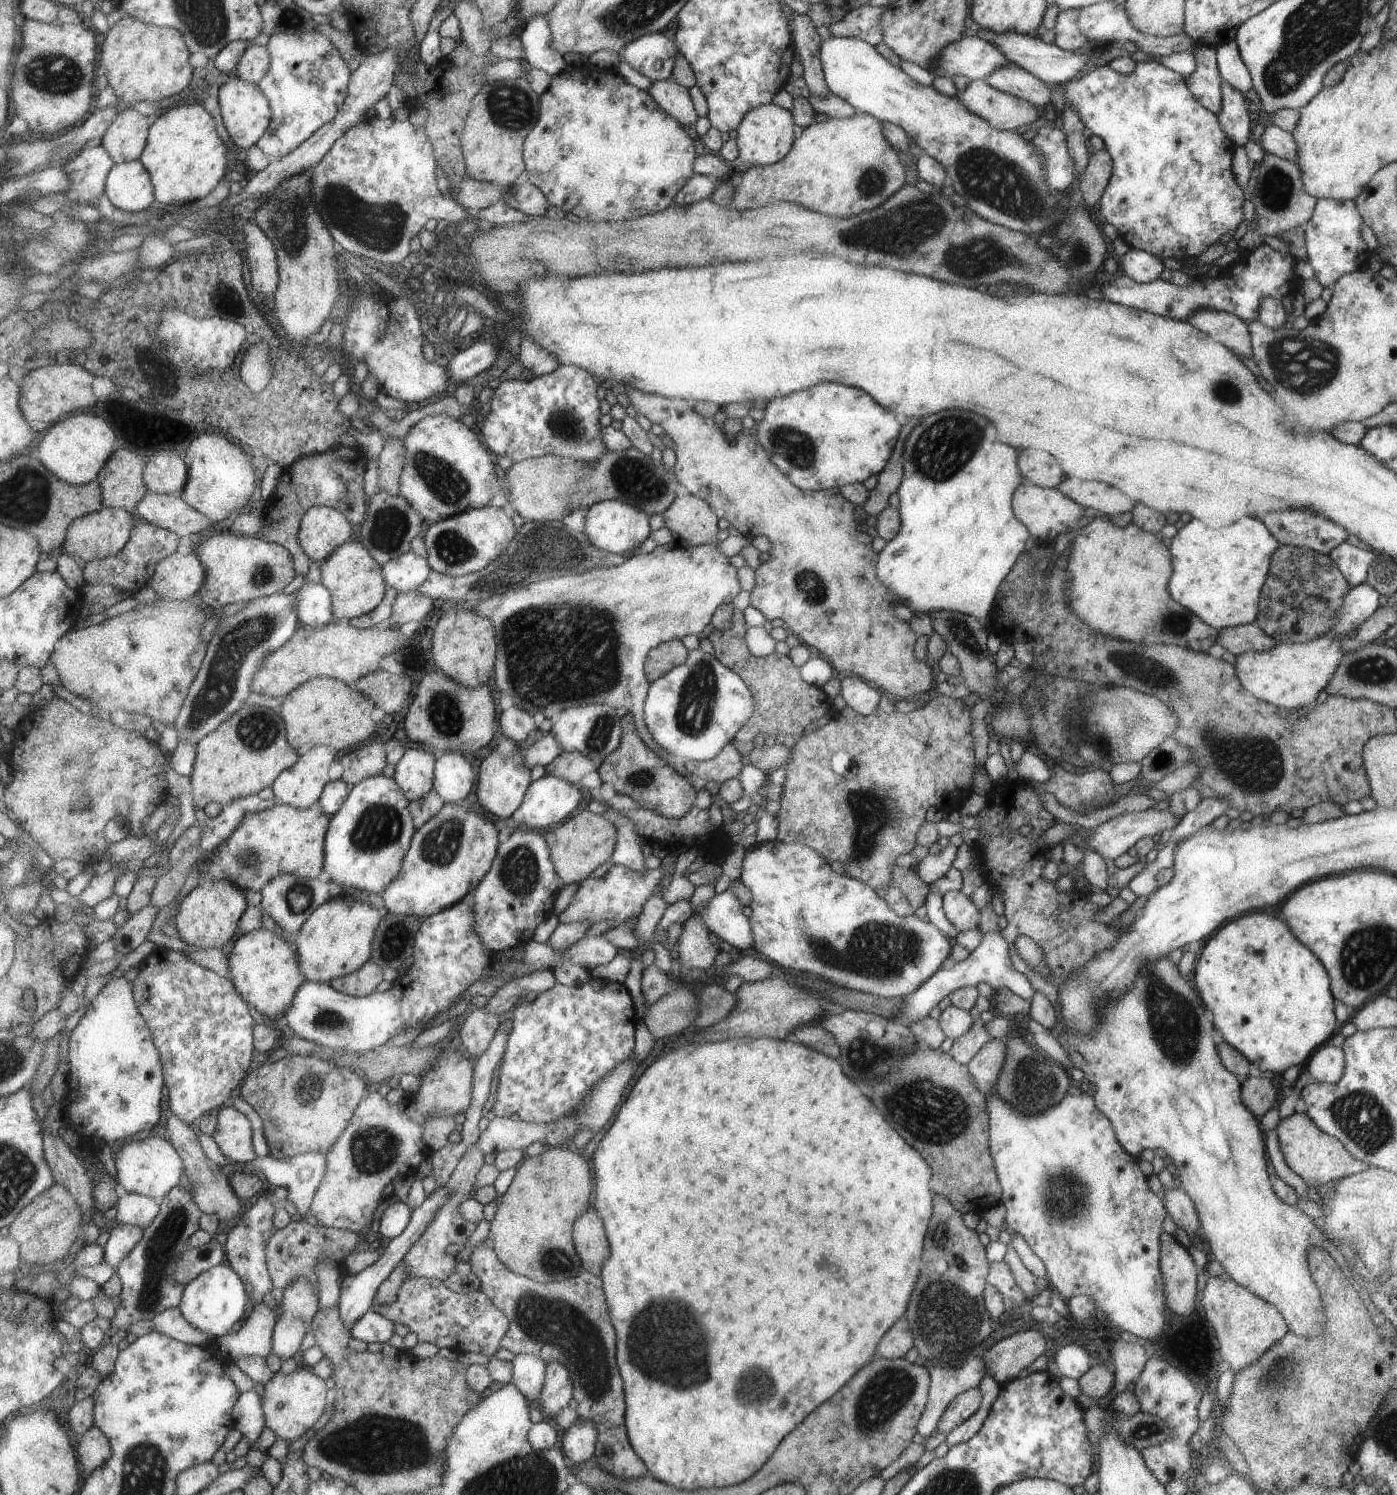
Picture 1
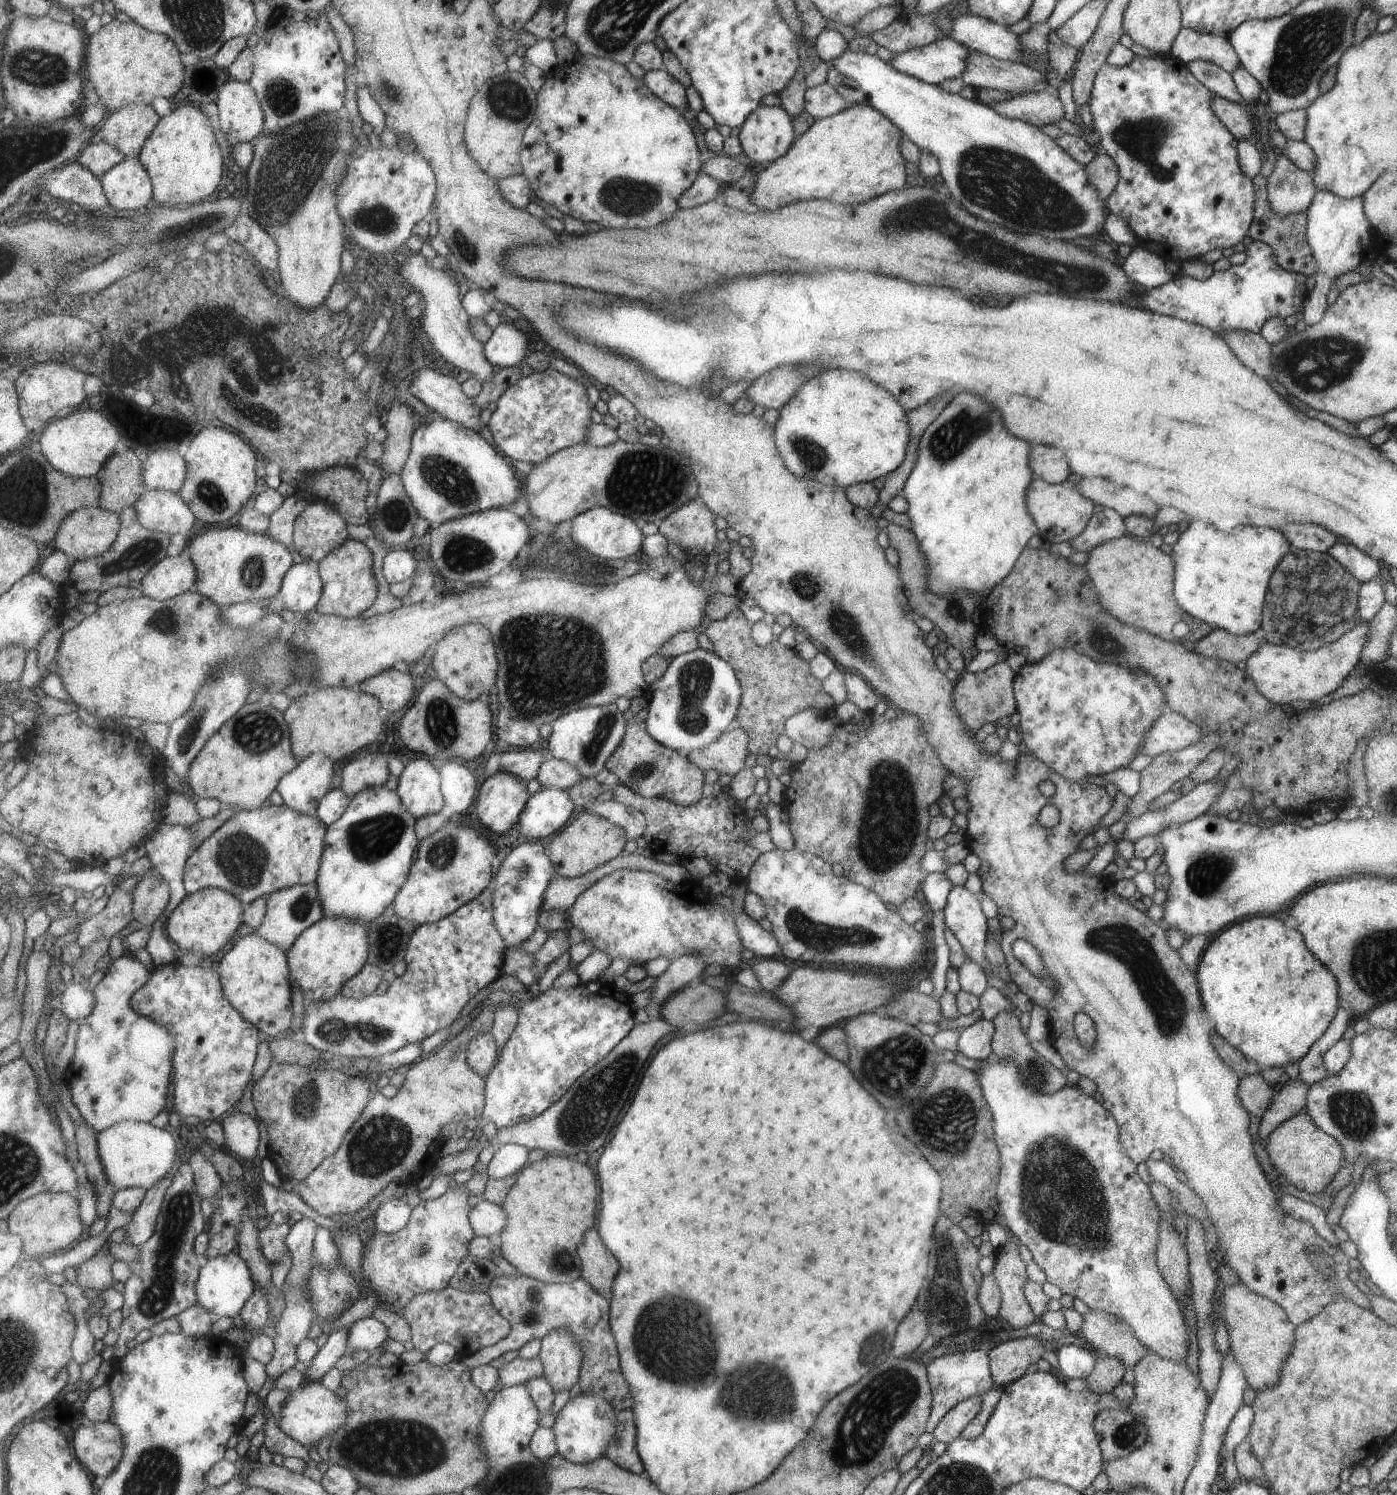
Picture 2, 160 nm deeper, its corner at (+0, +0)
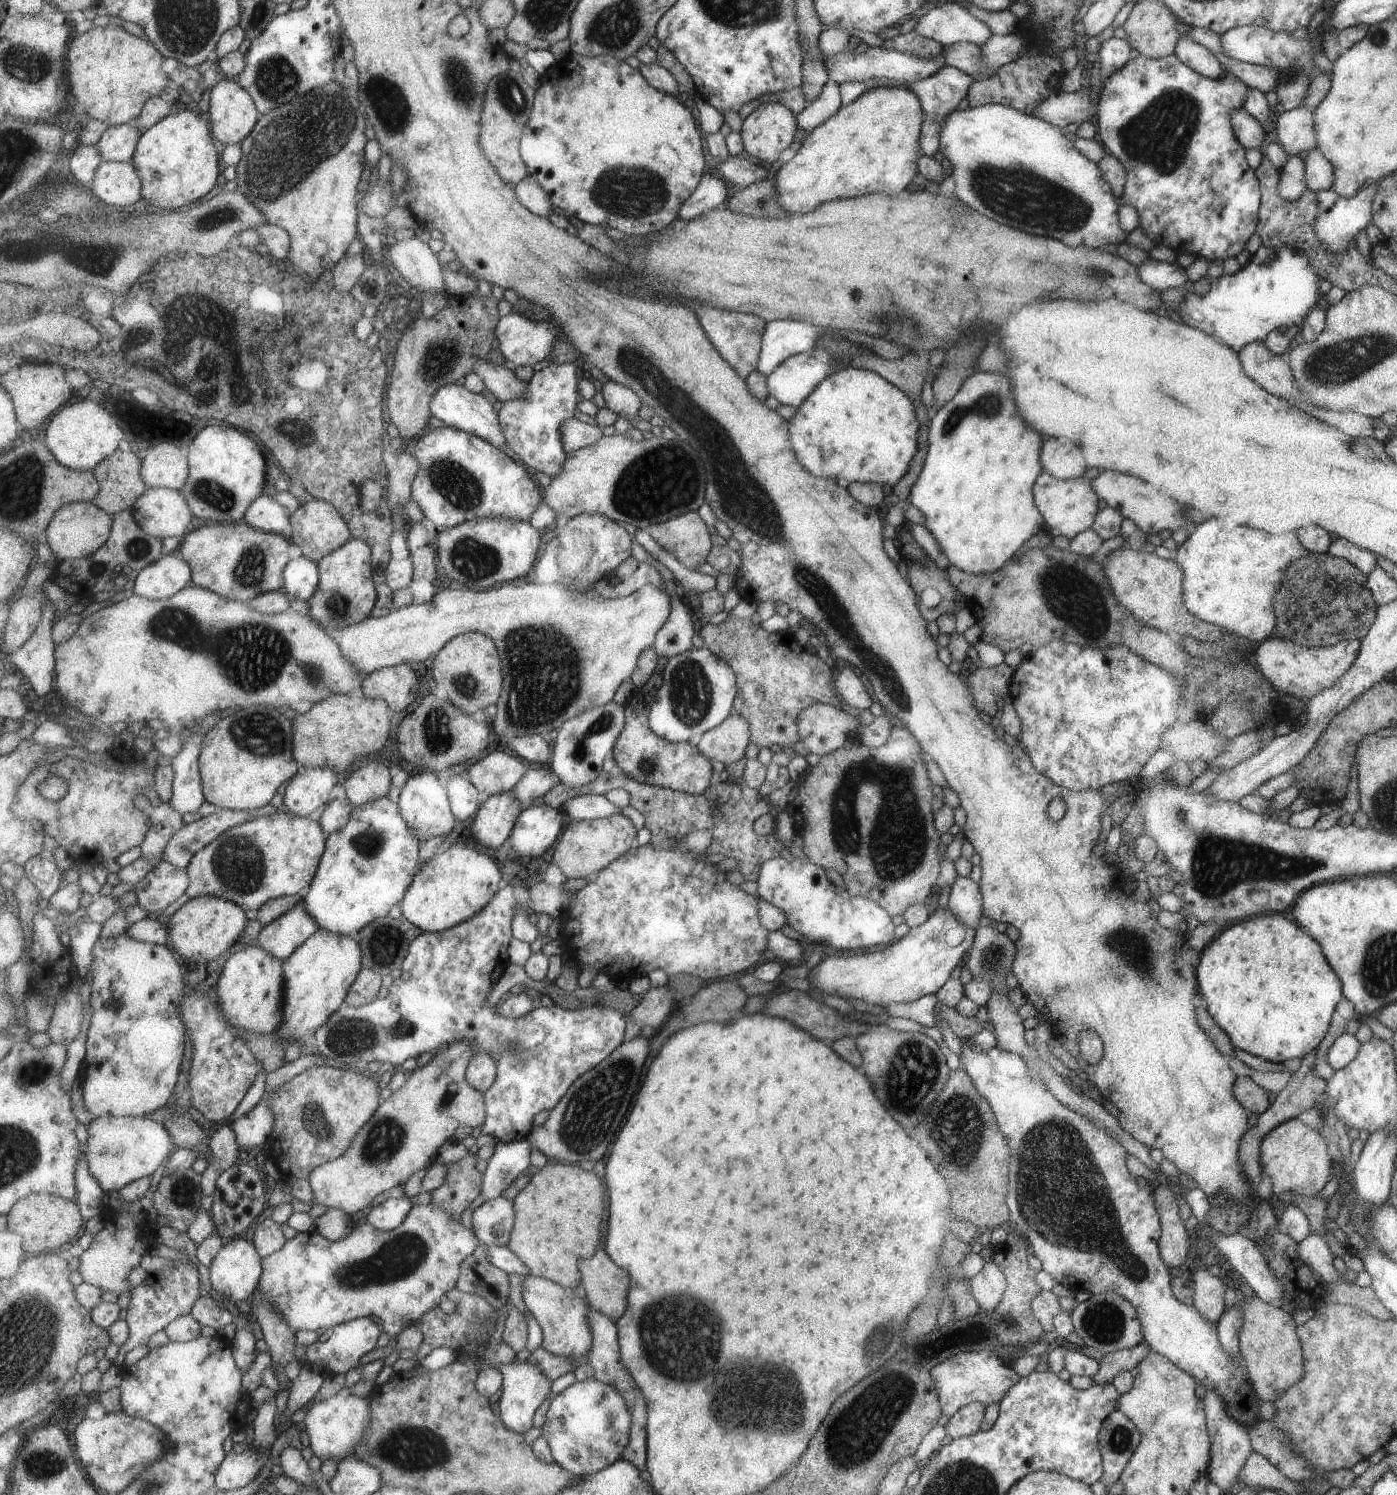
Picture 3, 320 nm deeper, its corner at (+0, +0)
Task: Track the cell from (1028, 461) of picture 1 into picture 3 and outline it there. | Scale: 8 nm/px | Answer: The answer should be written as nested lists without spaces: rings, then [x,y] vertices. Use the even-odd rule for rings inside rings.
[[[1047,438],[1040,461],[1044,472],[1058,479],[1081,477],[1086,469],[1081,448],[1065,438]]]

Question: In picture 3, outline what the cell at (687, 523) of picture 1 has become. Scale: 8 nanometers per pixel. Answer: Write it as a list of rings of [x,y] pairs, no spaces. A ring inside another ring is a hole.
[[[697,511],[651,526],[651,536],[694,571],[708,562],[713,546],[709,526]]]

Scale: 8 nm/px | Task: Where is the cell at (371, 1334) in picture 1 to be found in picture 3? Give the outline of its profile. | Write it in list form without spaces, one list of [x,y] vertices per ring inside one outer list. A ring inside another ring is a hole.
[[[359,1317],[349,1322],[341,1323],[333,1328],[332,1335],[324,1342],[315,1341],[305,1348],[305,1362],[319,1362],[323,1364],[325,1373],[329,1375],[347,1374],[353,1368],[361,1368],[361,1358],[377,1348],[381,1338],[381,1328],[369,1317]]]

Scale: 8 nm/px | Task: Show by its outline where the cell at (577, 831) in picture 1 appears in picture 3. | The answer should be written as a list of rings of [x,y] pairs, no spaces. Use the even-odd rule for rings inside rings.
[[[619,813],[604,819],[592,821],[571,821],[557,841],[552,863],[561,867],[567,878],[584,878],[594,876],[607,868],[617,858],[628,853],[635,846],[637,828],[633,820]]]

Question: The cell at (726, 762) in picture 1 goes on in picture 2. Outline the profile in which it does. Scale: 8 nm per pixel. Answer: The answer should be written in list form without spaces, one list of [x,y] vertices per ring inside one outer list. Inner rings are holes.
[[[733,726],[717,742],[691,754],[691,763],[701,770],[735,776],[745,767],[750,737],[743,728]]]

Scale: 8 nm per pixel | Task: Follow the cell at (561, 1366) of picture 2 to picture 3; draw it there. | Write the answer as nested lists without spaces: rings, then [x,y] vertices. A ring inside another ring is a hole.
[[[529,1275],[522,1283],[522,1299],[542,1327],[542,1346],[547,1351],[565,1357],[581,1357],[591,1352],[594,1333],[589,1318],[590,1304],[581,1288],[566,1288],[552,1280]]]

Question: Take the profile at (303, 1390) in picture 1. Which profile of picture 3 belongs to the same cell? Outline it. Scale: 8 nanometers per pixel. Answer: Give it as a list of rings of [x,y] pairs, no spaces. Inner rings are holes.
[[[341,1391],[328,1399],[316,1399],[298,1418],[310,1438],[313,1454],[321,1460],[333,1458],[335,1462],[351,1457],[359,1442],[365,1438],[365,1430],[371,1422],[371,1406],[367,1397],[361,1398]]]

